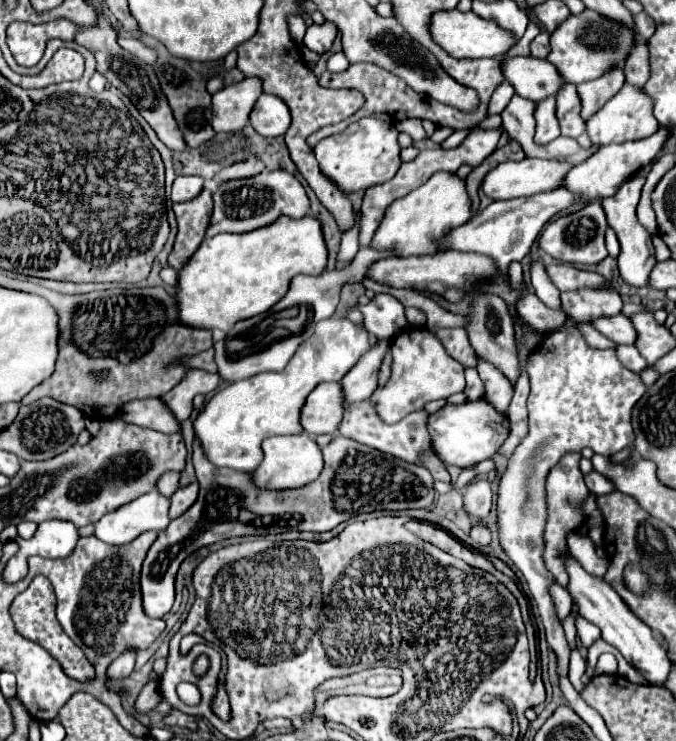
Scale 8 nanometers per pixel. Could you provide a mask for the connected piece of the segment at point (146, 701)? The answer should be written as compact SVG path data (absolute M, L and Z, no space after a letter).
M157 681L149 682L146 685L146 697L137 698L134 704L136 712L149 713L149 711L153 711L159 705L162 697L158 688Z

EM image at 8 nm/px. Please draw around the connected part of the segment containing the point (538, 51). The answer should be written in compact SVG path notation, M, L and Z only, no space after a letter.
M543 31L543 33L539 33L539 35L531 41L531 57L545 59L547 53L549 53L549 33Z

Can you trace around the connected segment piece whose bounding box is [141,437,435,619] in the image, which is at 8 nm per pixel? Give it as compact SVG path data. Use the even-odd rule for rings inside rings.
M335 437L327 447L327 463L317 481L283 491L265 491L253 483L251 473L219 469L207 461L199 443L193 443L193 465L199 481L199 497L185 515L173 519L151 545L141 571L143 611L147 617L161 619L175 601L175 575L185 557L215 541L239 535L275 535L289 529L331 531L339 523L371 511L383 509L427 509L435 499L431 473L415 463L381 453L347 437Z

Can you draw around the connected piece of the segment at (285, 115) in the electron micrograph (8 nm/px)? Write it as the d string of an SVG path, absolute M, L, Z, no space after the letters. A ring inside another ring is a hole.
M261 93L249 115L249 123L263 137L277 137L277 135L285 135L291 123L291 115L281 97Z

